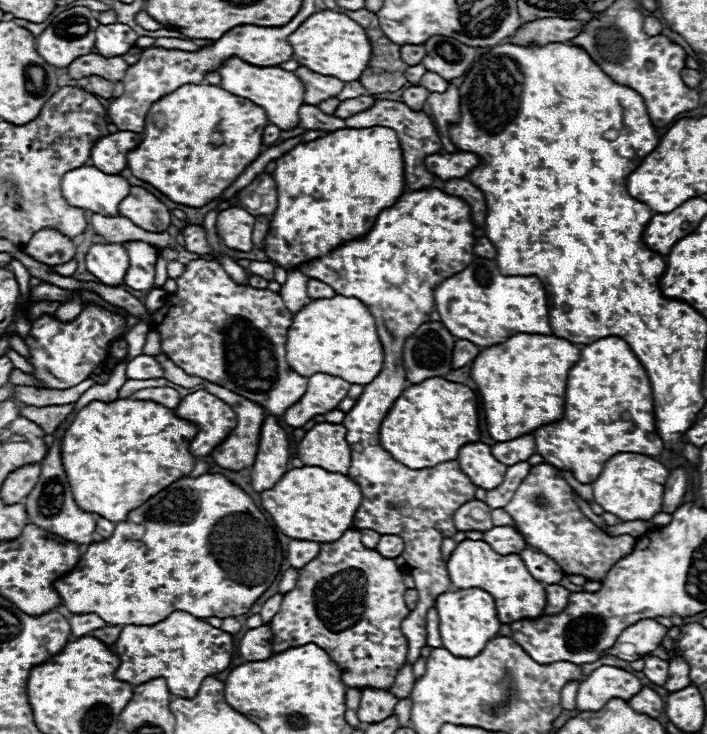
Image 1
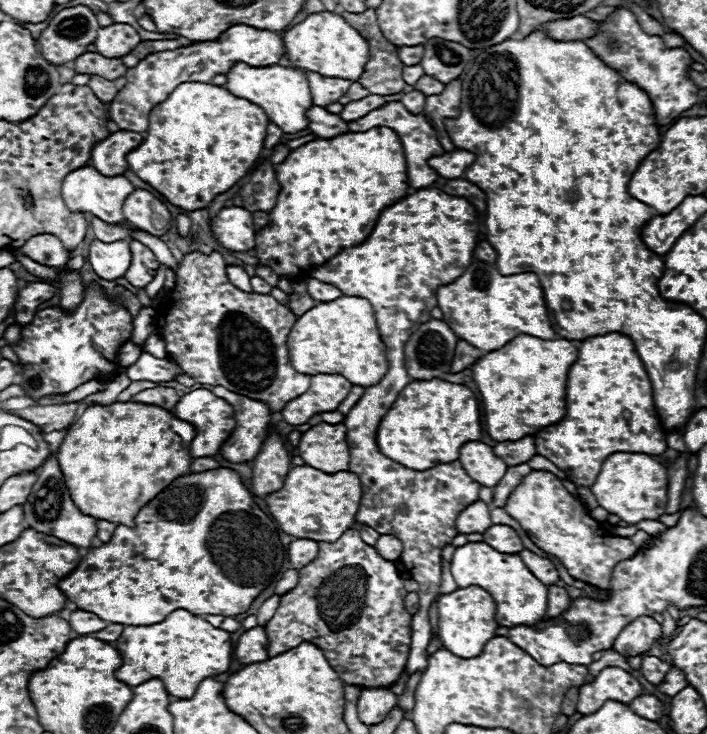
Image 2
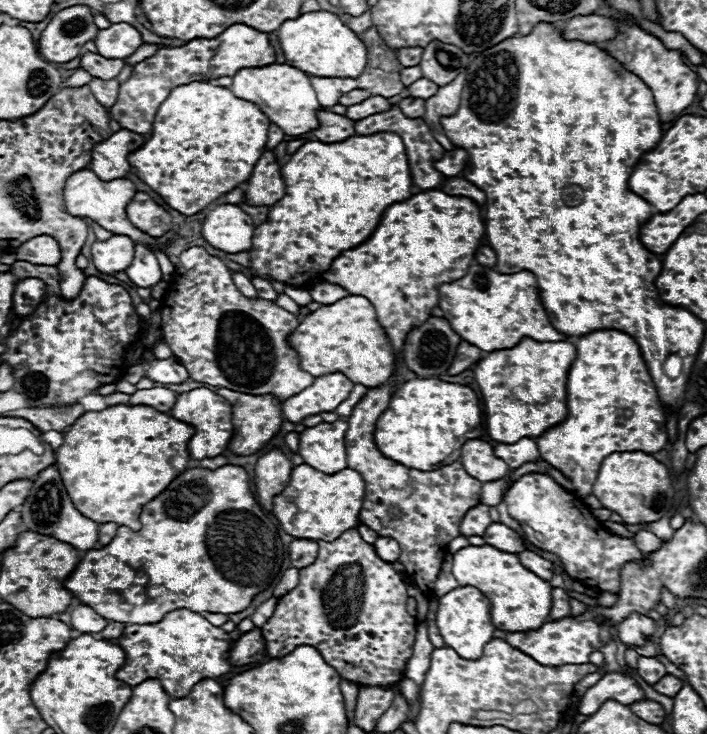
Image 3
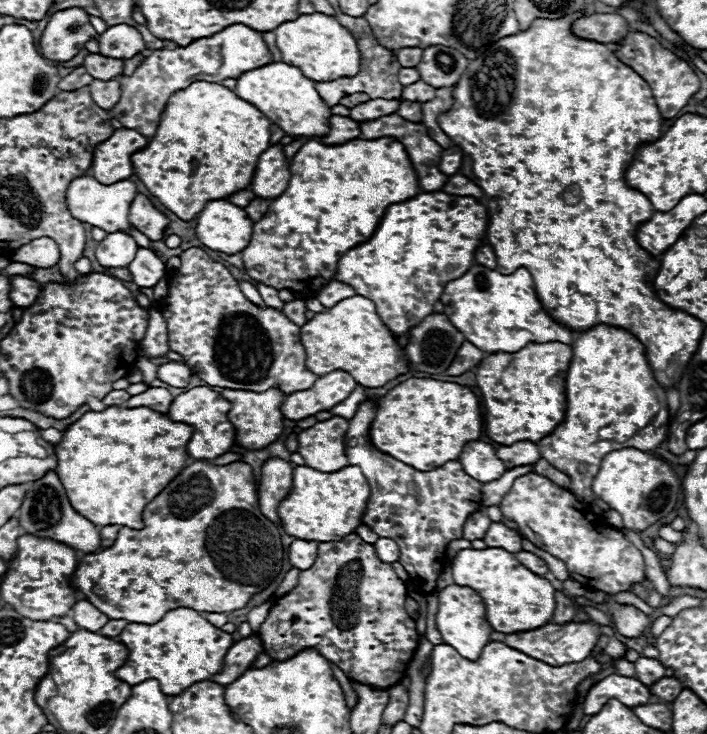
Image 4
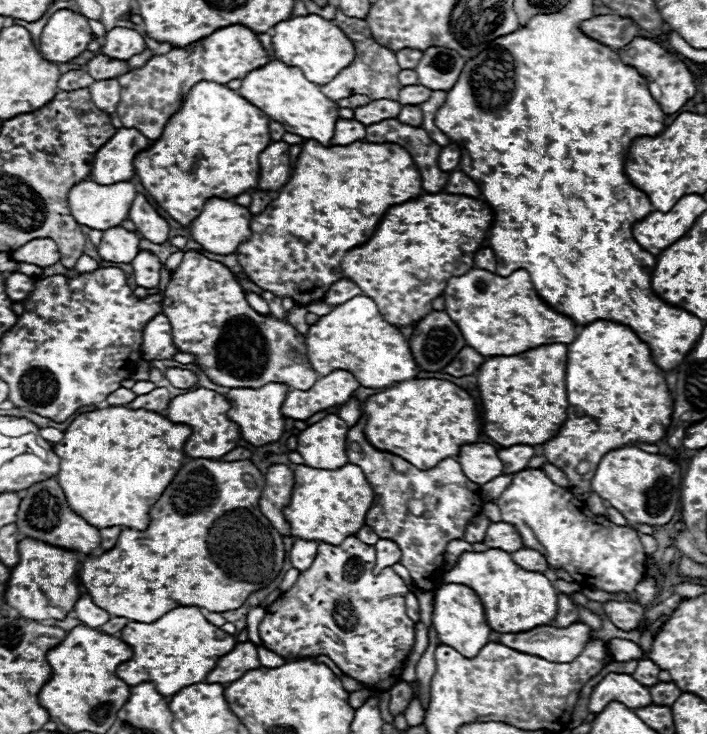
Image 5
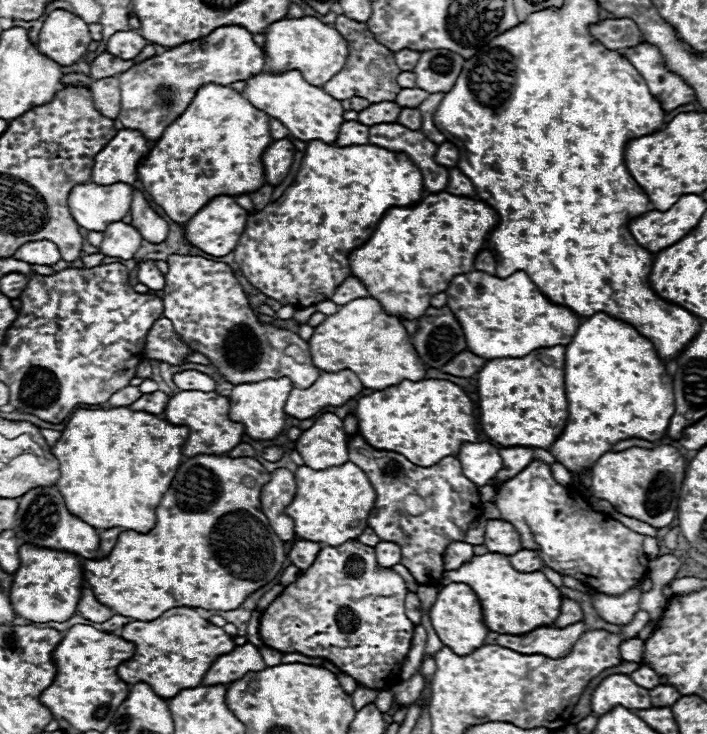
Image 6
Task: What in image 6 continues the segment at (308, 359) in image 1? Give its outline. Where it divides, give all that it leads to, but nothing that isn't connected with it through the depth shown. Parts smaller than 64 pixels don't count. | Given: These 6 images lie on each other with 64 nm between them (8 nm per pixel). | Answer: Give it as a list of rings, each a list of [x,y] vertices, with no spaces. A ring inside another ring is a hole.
[[[356,298],[338,308],[336,314],[326,316],[326,320],[314,328],[308,340],[312,364],[322,372],[352,370],[364,388],[384,390],[400,384],[402,380],[418,382],[424,378],[426,368],[412,348],[410,336],[402,322],[388,316],[380,302],[374,298]]]

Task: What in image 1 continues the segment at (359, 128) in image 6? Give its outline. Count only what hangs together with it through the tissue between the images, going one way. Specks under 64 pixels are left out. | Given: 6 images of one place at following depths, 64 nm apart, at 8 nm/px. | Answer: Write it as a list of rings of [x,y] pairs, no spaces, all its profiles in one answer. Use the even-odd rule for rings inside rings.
[[[302,104],[300,110],[298,110],[298,118],[300,118],[298,128],[304,128],[304,130],[328,130],[328,132],[334,132],[334,130],[340,130],[340,128],[346,126],[342,118],[322,114],[312,104]]]

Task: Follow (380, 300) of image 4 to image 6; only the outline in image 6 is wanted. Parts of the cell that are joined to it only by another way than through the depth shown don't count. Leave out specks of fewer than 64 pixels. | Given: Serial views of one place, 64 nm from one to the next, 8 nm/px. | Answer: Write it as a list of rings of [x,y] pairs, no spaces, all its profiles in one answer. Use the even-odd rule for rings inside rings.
[[[448,192],[428,194],[414,206],[390,208],[378,222],[372,238],[360,248],[350,252],[348,256],[350,272],[366,286],[368,294],[382,304],[386,314],[396,316],[402,322],[416,320],[424,316],[424,312],[430,308],[430,298],[434,294],[446,292],[454,276],[472,270],[474,258],[494,226],[496,226],[496,212],[488,208],[488,204],[484,204],[482,200],[452,196]]]

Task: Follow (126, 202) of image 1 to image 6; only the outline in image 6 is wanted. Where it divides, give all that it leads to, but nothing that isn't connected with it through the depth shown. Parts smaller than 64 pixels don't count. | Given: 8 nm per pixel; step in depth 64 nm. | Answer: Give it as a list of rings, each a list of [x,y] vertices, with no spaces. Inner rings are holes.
[[[134,190],[130,214],[132,214],[132,226],[142,234],[142,238],[146,242],[160,244],[160,242],[166,240],[168,222],[150,208],[150,204],[146,202],[146,198],[142,196],[140,190]]]

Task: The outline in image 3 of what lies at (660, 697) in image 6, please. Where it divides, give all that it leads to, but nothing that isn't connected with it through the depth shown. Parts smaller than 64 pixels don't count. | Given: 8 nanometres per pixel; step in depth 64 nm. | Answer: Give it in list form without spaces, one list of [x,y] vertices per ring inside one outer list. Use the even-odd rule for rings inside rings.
[[[668,674],[668,676],[664,676],[664,680],[660,680],[660,682],[656,682],[656,684],[654,684],[654,690],[656,690],[656,692],[660,692],[660,694],[664,694],[664,696],[674,698],[674,696],[680,692],[680,688],[682,688],[682,686],[684,686],[684,682],[682,682],[680,678],[676,678],[676,676]]]

